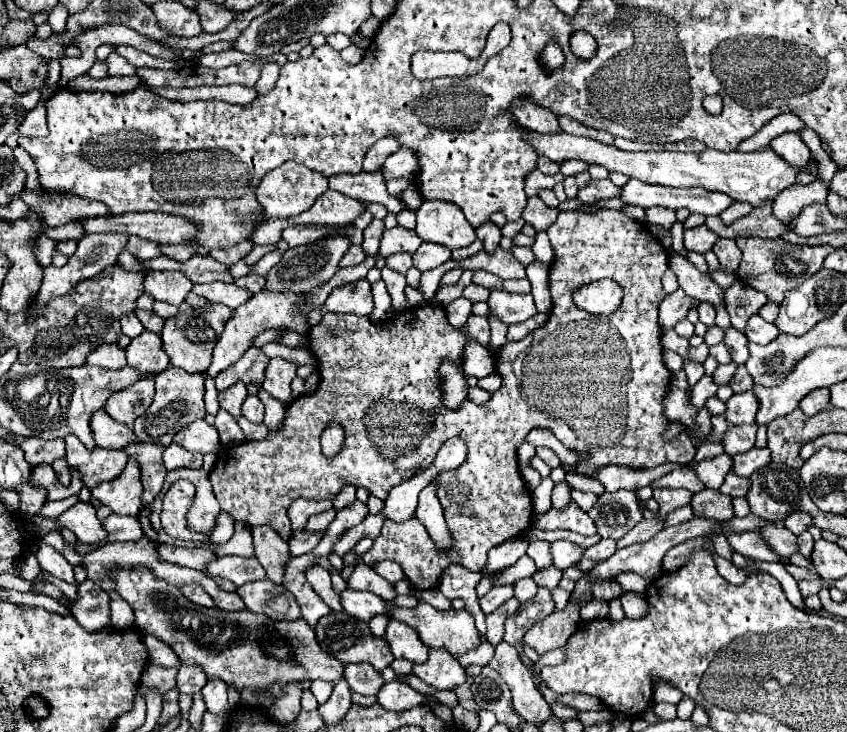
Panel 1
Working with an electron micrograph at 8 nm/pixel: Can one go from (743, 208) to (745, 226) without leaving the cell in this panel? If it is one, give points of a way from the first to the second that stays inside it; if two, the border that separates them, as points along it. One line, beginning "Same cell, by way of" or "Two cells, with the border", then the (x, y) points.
Two cells, with the border (720, 216), (722, 222), (727, 226), (731, 226), (739, 218), (748, 216), (754, 207)

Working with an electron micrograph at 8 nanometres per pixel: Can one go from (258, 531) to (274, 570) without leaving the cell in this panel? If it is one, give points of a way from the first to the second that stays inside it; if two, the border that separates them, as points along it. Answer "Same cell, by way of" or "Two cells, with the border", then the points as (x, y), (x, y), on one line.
Same cell, by way of (262, 545)

